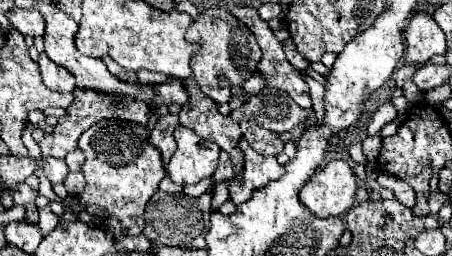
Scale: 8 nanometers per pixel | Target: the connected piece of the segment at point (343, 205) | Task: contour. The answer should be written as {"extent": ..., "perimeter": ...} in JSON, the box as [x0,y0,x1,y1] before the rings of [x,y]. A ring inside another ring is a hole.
{"extent":[298,160,356,218],"perimeter":[[[330,160],[306,182],[298,198],[318,218],[340,216],[354,206],[356,176],[348,162]]]}

